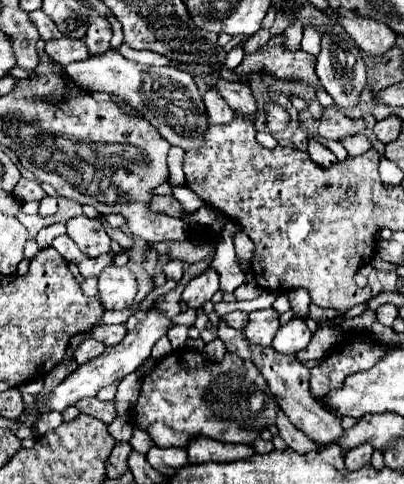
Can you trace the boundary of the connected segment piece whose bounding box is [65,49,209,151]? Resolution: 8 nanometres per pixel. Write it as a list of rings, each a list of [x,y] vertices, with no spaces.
[[[111,49],[103,55],[91,55],[85,61],[71,63],[65,67],[65,75],[77,83],[81,89],[105,91],[111,97],[117,97],[129,103],[141,117],[147,117],[149,123],[171,143],[183,151],[201,147],[207,131],[207,111],[199,95],[199,89],[193,77],[185,71],[173,67],[145,67],[123,57],[117,49]]]

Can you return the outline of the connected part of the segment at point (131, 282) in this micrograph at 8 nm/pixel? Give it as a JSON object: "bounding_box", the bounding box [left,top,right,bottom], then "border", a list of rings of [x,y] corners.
{"bounding_box":[99,267,137,309],"border":[[[107,267],[99,275],[99,297],[103,309],[131,307],[137,295],[137,279],[129,267]]]}

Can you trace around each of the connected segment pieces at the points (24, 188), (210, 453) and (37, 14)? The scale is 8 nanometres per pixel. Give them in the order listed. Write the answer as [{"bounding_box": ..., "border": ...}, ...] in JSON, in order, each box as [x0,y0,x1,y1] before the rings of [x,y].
[{"bounding_box":[13,179,45,201],"border":[[[19,179],[17,187],[13,189],[13,195],[19,199],[19,201],[31,201],[31,199],[43,199],[45,197],[45,191],[41,189],[41,185],[35,181],[35,179]]]},{"bounding_box":[189,437,255,463],"border":[[[197,437],[189,443],[189,463],[207,463],[207,461],[239,461],[251,459],[255,449],[251,445],[221,443],[207,437]]]},{"bounding_box":[29,9,63,41],"border":[[[37,9],[37,11],[31,11],[29,13],[31,15],[31,21],[37,25],[37,29],[39,29],[39,35],[41,35],[41,39],[43,41],[49,41],[49,39],[59,39],[63,36],[63,34],[55,27],[55,23],[41,11],[41,9]]]}]

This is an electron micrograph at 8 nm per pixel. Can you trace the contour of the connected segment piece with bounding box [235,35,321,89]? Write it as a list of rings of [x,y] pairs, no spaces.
[[[283,35],[271,37],[255,53],[247,53],[235,71],[237,75],[269,73],[281,81],[293,81],[321,89],[321,81],[315,75],[315,55],[303,49],[285,49]]]

